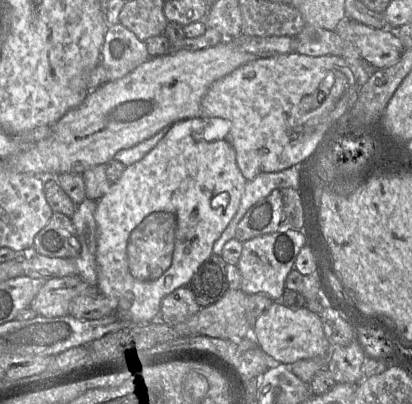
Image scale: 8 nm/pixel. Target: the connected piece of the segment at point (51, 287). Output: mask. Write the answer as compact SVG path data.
M77 275L47 279L29 308L44 317L68 315L71 301L88 286Z

